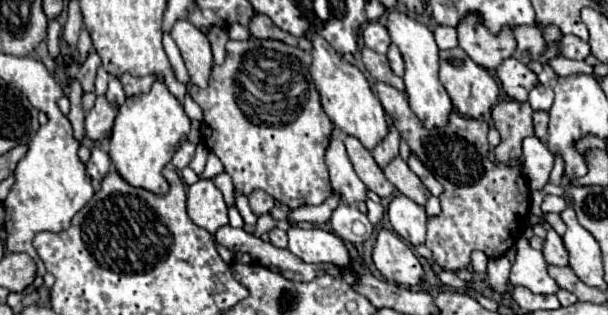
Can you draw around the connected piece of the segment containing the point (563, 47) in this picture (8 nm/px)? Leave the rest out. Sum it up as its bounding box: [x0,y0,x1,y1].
[558,36,590,60]

